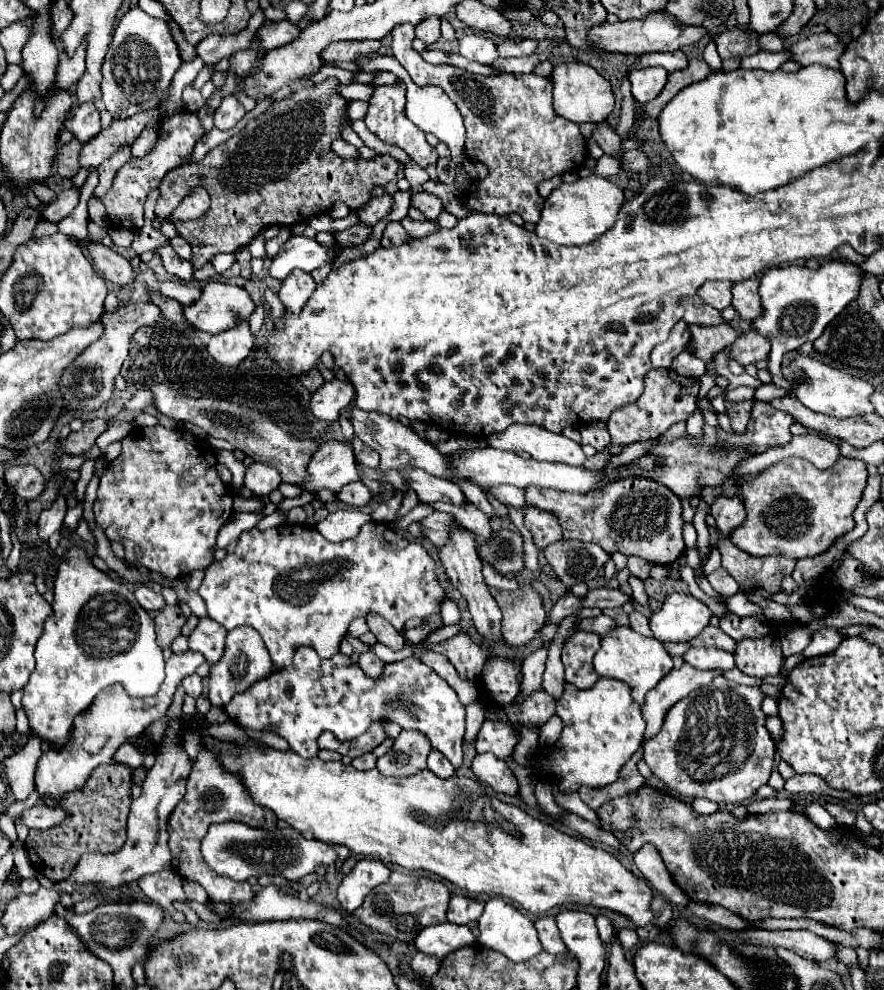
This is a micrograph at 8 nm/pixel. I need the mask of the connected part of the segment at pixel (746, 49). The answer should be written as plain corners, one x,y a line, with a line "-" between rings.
736,29
736,31
724,31
722,35
716,37
716,47
722,59
728,57
748,57
760,51
758,47
758,33
756,31
744,31
744,29

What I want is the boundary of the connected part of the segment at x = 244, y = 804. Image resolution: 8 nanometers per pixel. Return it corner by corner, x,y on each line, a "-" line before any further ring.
202,751
198,759
194,761
192,773
188,777
188,787
184,799
178,803
174,809
170,823
168,823
168,833
170,833
170,851
172,851
172,867
174,871
190,881
200,883
206,891
208,897
216,903
238,903
238,901
250,901
254,897
252,889
248,883
236,883
230,881
228,877
216,875
206,861
202,861
200,853
200,841
206,835
206,829
212,823
222,823
222,821
240,821
252,827
262,827
262,829
274,829
276,827
276,817
274,813
262,809
256,805
250,795
246,795
246,787
238,779
238,775
224,773
224,769
218,765
218,757
210,751

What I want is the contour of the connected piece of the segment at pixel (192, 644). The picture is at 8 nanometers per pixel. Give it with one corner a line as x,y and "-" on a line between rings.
200,617
196,629
188,637
188,647
192,651
198,651
206,657
206,661
212,665
222,657
224,653
224,639
226,639
226,629
218,625
210,617

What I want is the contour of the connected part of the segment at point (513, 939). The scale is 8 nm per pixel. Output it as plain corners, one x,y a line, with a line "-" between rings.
494,897
486,903
484,913
478,919
478,929
480,929
480,937
478,937
480,945
506,955
512,961
526,961
542,951
534,923
524,913
520,913
514,905
504,903
504,899
500,897

